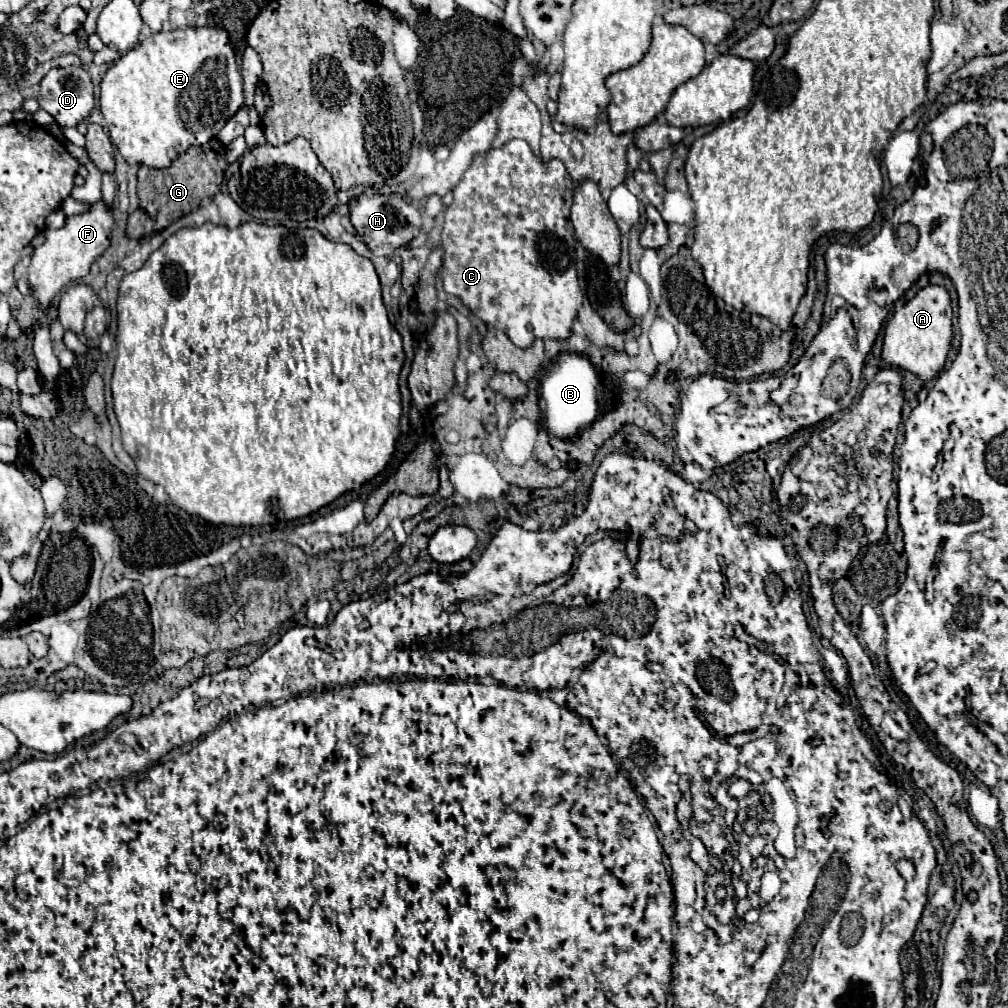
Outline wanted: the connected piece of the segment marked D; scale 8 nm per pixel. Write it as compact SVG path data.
M80 66L54 68L40 82L38 102L58 126L76 126L94 108L90 76Z

